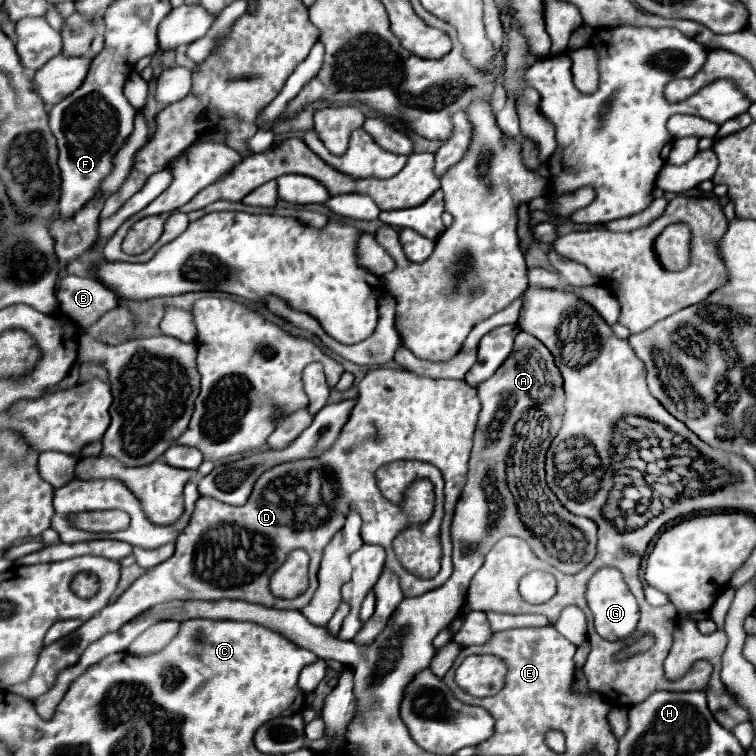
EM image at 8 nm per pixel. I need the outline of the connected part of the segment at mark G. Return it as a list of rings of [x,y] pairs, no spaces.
[[[601,568],[599,572],[595,572],[595,576],[591,576],[591,580],[587,582],[587,590],[585,590],[585,598],[587,604],[593,612],[593,620],[595,620],[595,630],[605,638],[605,640],[623,640],[627,638],[639,620],[639,606],[635,596],[631,596],[631,590],[627,588],[623,576],[619,570],[615,568]]]

